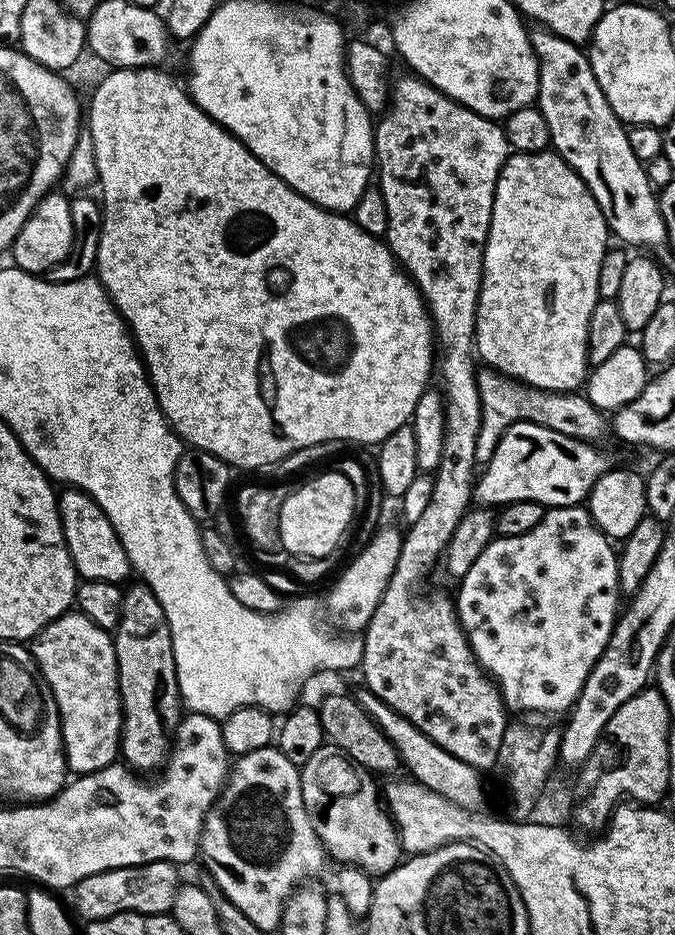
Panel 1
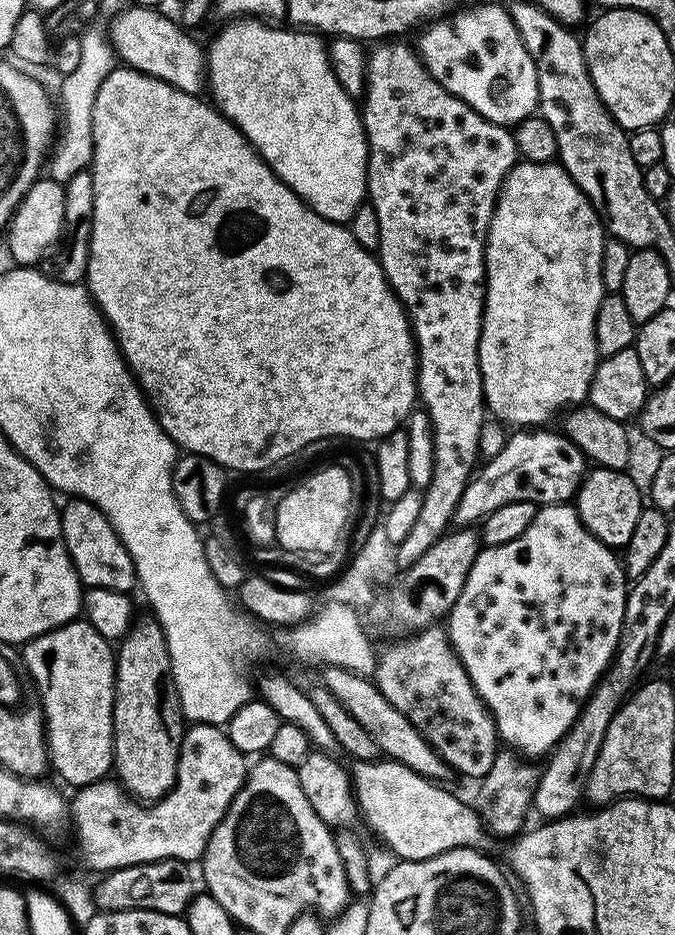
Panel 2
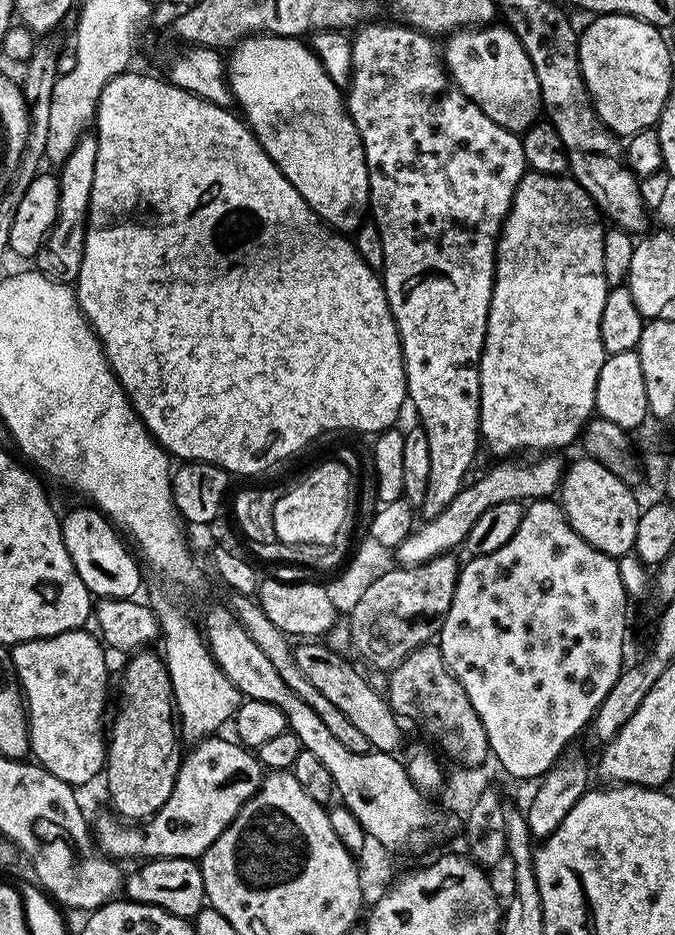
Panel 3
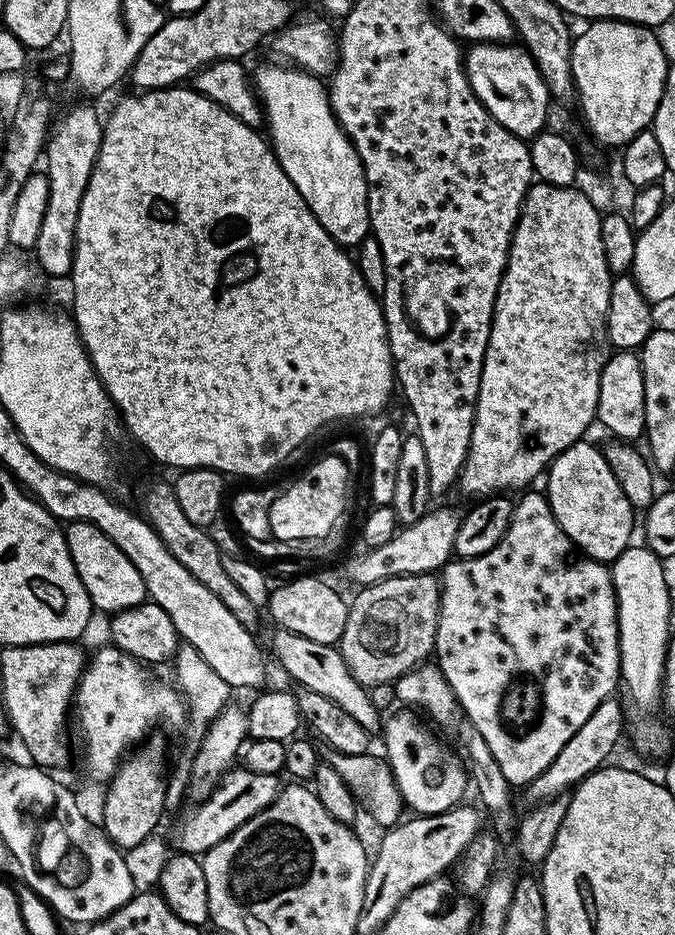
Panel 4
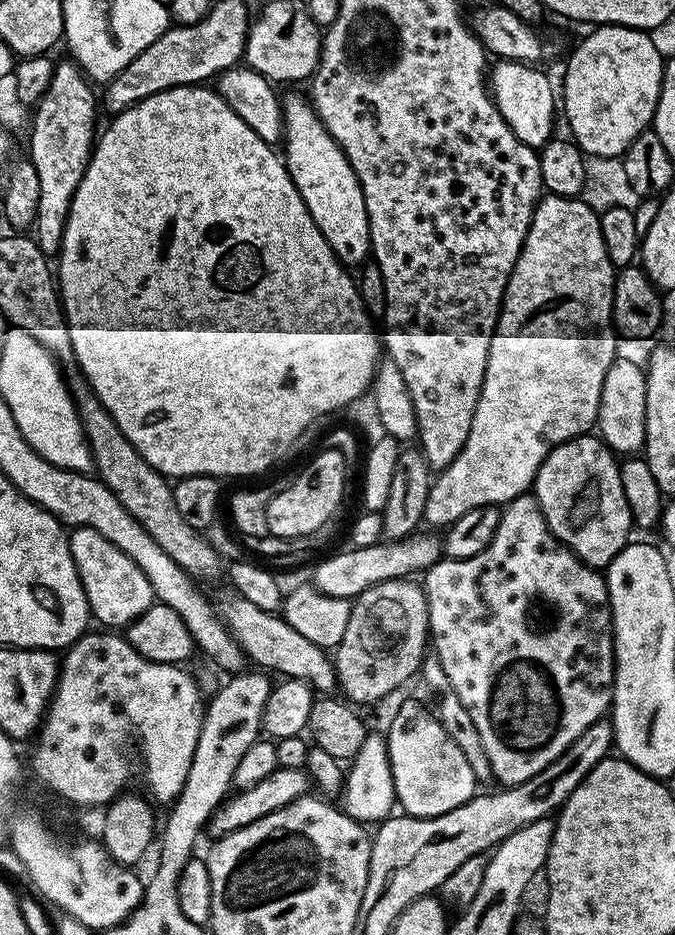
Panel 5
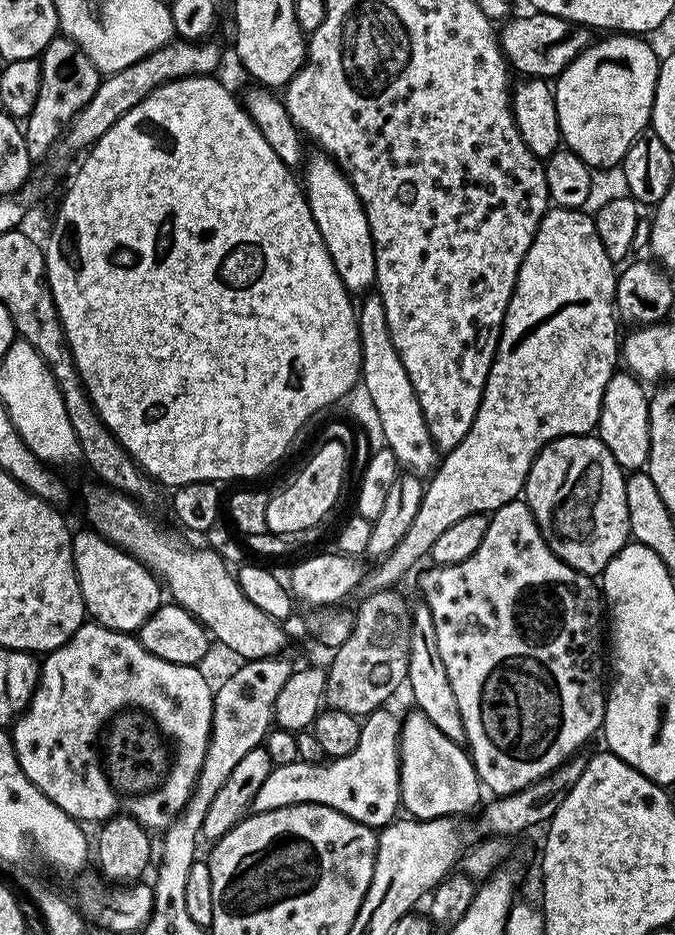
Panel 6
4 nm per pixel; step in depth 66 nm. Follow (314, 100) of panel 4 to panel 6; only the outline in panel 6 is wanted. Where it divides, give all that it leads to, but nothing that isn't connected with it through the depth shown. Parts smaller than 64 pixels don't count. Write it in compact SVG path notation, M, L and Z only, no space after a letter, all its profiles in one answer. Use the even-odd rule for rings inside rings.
M309 155L302 168L302 187L308 209L318 226L318 234L322 234L322 242L326 242L326 250L330 254L330 262L334 262L334 270L338 270L338 278L342 278L349 293L367 293L376 282L376 251L368 215L343 168L337 166L331 157L315 155Z

